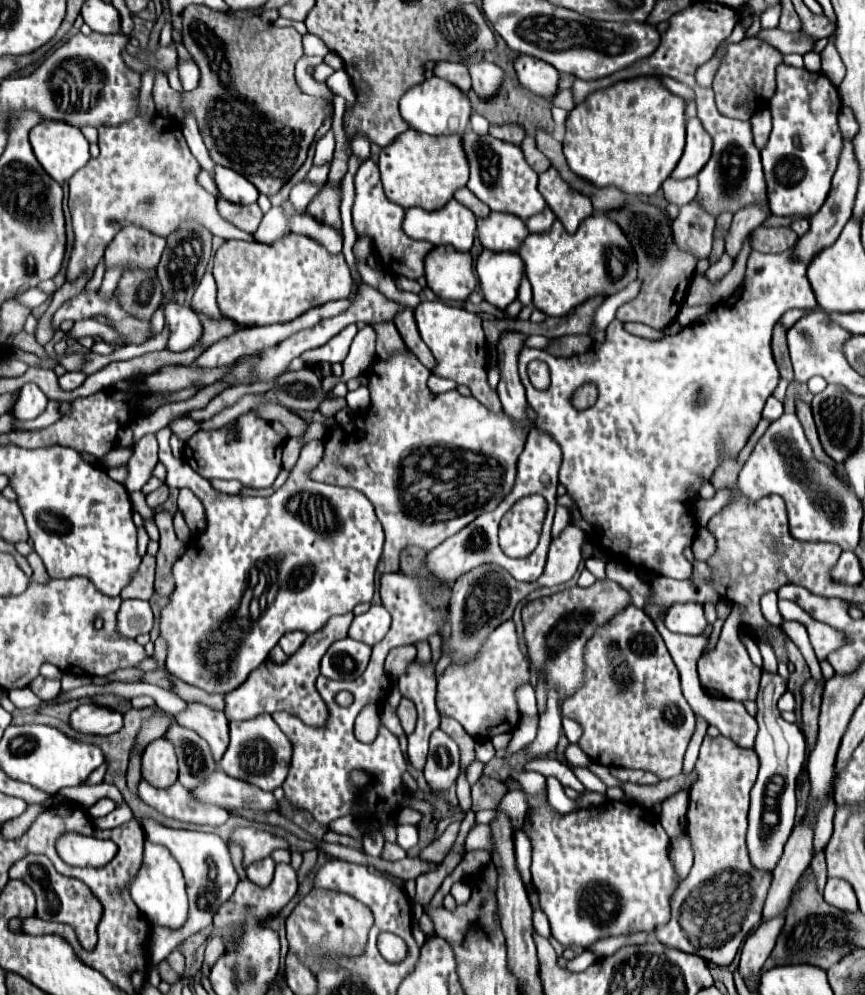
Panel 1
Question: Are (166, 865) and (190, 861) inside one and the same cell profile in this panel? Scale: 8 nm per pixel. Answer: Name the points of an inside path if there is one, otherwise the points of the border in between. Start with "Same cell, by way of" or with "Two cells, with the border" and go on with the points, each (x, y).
Two cells, with the border (146, 840), (167, 847), (181, 866), (188, 895), (187, 917)

